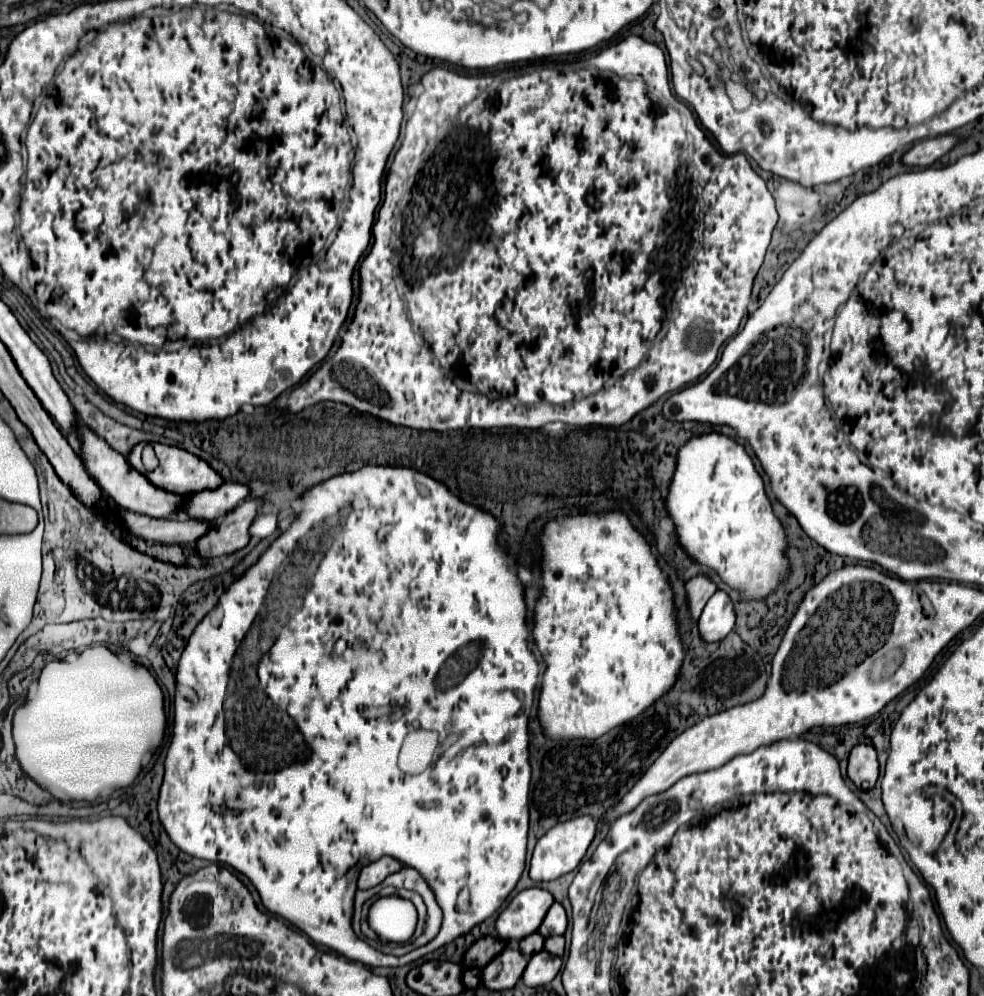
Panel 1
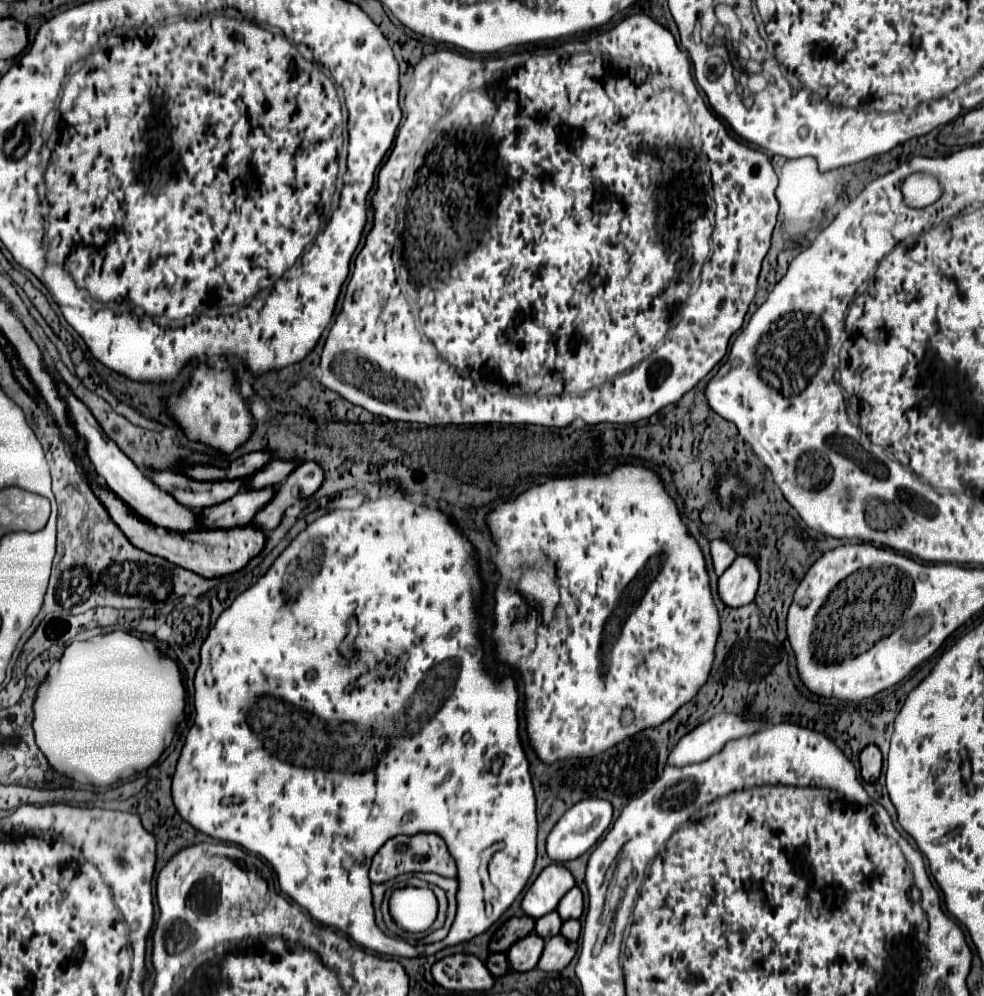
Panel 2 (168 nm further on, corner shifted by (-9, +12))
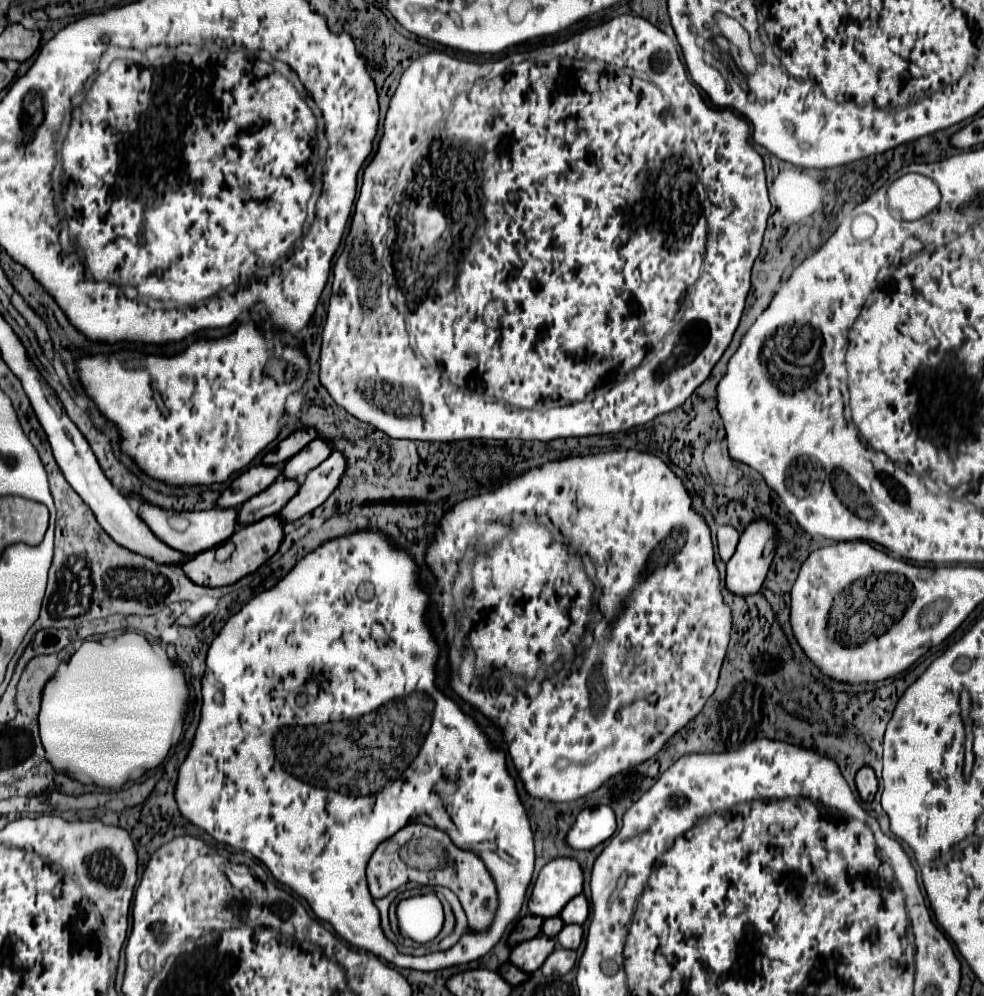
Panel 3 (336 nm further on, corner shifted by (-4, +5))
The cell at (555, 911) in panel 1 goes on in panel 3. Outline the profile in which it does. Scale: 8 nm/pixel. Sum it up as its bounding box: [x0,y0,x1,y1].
[559,895,589,925]

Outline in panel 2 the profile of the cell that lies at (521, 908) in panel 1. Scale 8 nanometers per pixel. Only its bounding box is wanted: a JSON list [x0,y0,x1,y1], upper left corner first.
[522,864,576,918]

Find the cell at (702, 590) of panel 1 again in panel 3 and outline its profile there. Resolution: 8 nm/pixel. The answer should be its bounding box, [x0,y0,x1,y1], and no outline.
[717,527,739,563]

